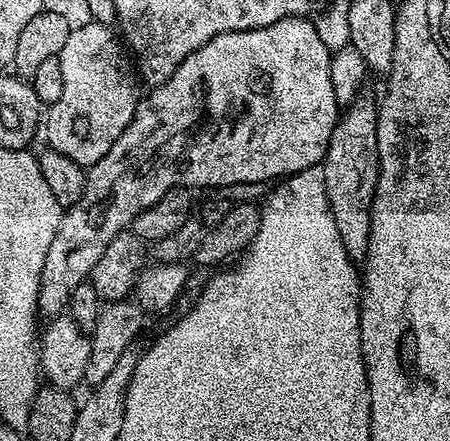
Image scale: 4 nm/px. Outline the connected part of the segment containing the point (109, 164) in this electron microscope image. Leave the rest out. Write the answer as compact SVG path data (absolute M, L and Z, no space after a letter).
M306 16L286 17L269 27L260 29L222 33L209 39L209 43L197 47L197 51L188 55L179 64L177 71L173 71L173 75L169 75L169 79L165 83L154 86L150 90L151 94L148 97L146 94L140 100L129 127L125 127L125 131L121 131L117 143L113 143L113 147L109 147L109 151L105 151L105 155L101 159L97 159L97 163L86 170L81 199L77 199L77 203L66 206L61 223L57 227L57 235L53 235L53 243L49 243L49 251L45 254L45 267L41 267L39 313L42 316L45 315L44 318L47 319L62 314L72 291L90 278L93 267L97 267L97 259L101 259L101 255L105 255L109 243L113 243L115 236L131 226L133 219L137 219L137 215L141 215L141 211L153 207L153 203L157 203L157 199L161 199L161 195L165 195L165 191L169 191L174 185L216 187L237 183L275 183L320 164L324 160L326 149L329 147L330 135L333 134L333 129L341 114L341 106L334 98L333 84L330 78L332 54L332 50L327 49L315 30L314 20L308 19Z

